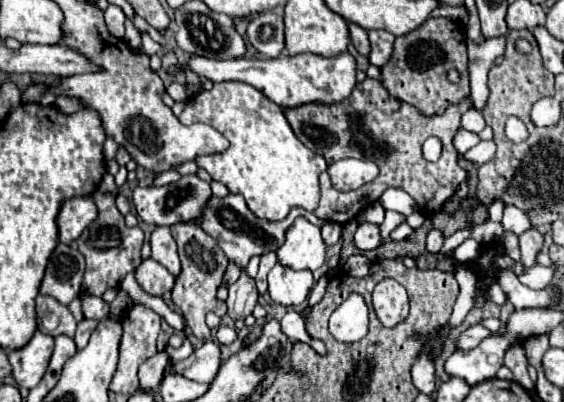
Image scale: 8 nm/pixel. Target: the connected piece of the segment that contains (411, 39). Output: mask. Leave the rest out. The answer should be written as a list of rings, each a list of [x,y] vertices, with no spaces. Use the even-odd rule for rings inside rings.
[[[430,18],[426,24],[422,24],[414,32],[396,38],[392,60],[388,60],[388,64],[382,68],[382,84],[390,92],[390,96],[394,96],[396,100],[402,100],[402,102],[408,102],[408,104],[416,106],[424,116],[442,114],[450,104],[460,102],[464,96],[470,94],[470,86],[468,86],[468,54],[466,54],[466,42],[464,42],[462,24],[456,24],[456,22],[448,20],[448,18]],[[452,68],[460,72],[460,82],[458,84],[452,84],[448,80],[448,70],[452,70]]]

